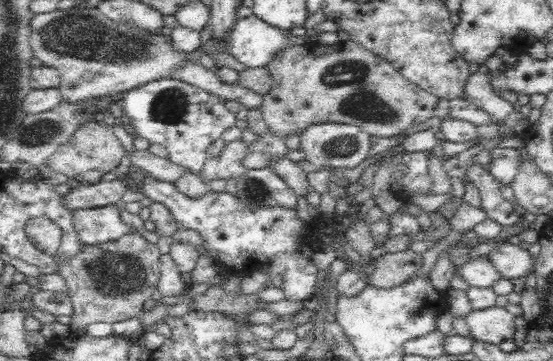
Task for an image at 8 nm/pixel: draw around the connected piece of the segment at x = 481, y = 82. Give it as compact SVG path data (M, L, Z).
M479 70L470 73L467 81L462 85L460 99L472 102L493 118L493 123L503 125L507 115L513 113L514 107L505 99L492 92L488 82L488 74Z

